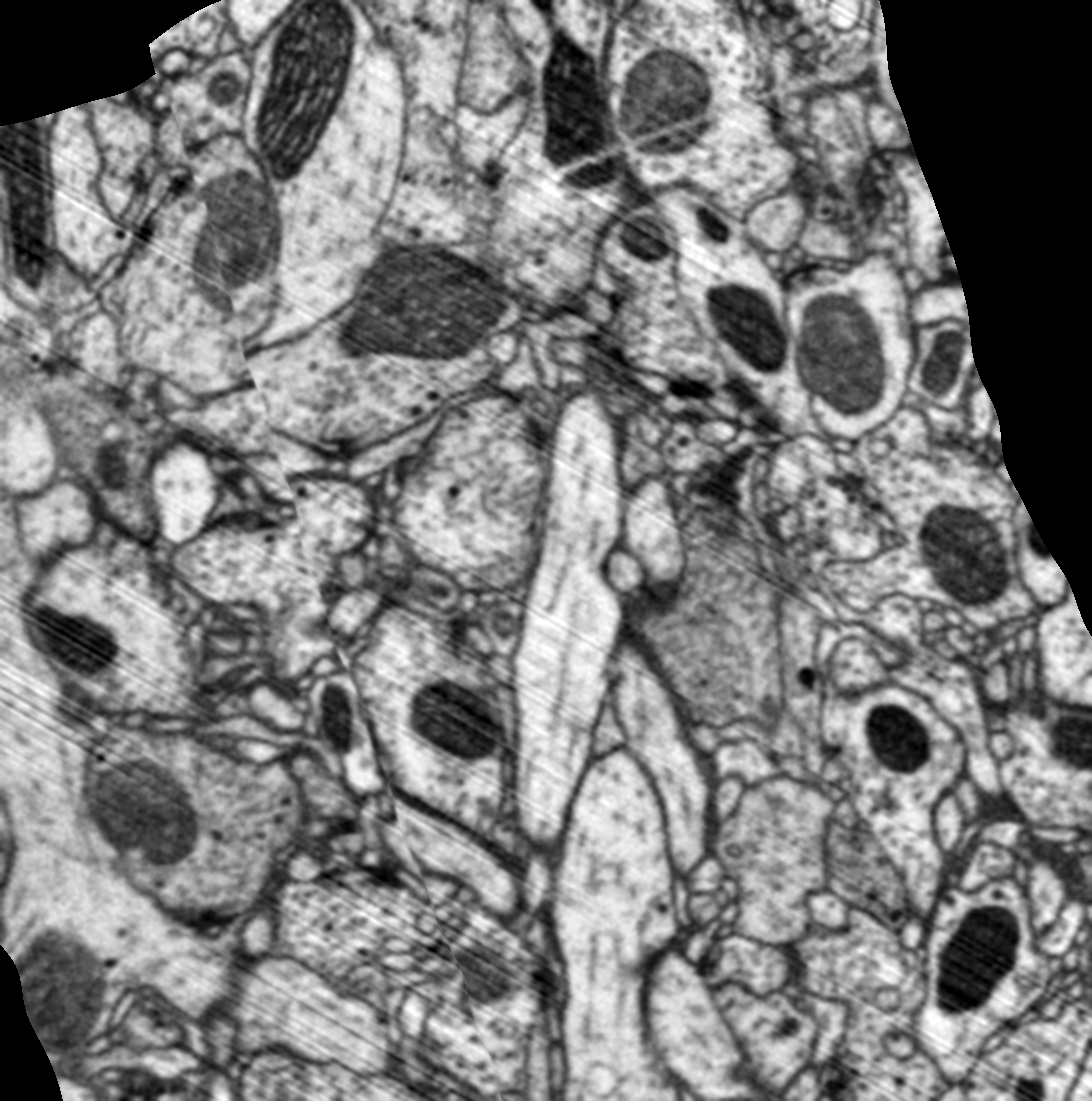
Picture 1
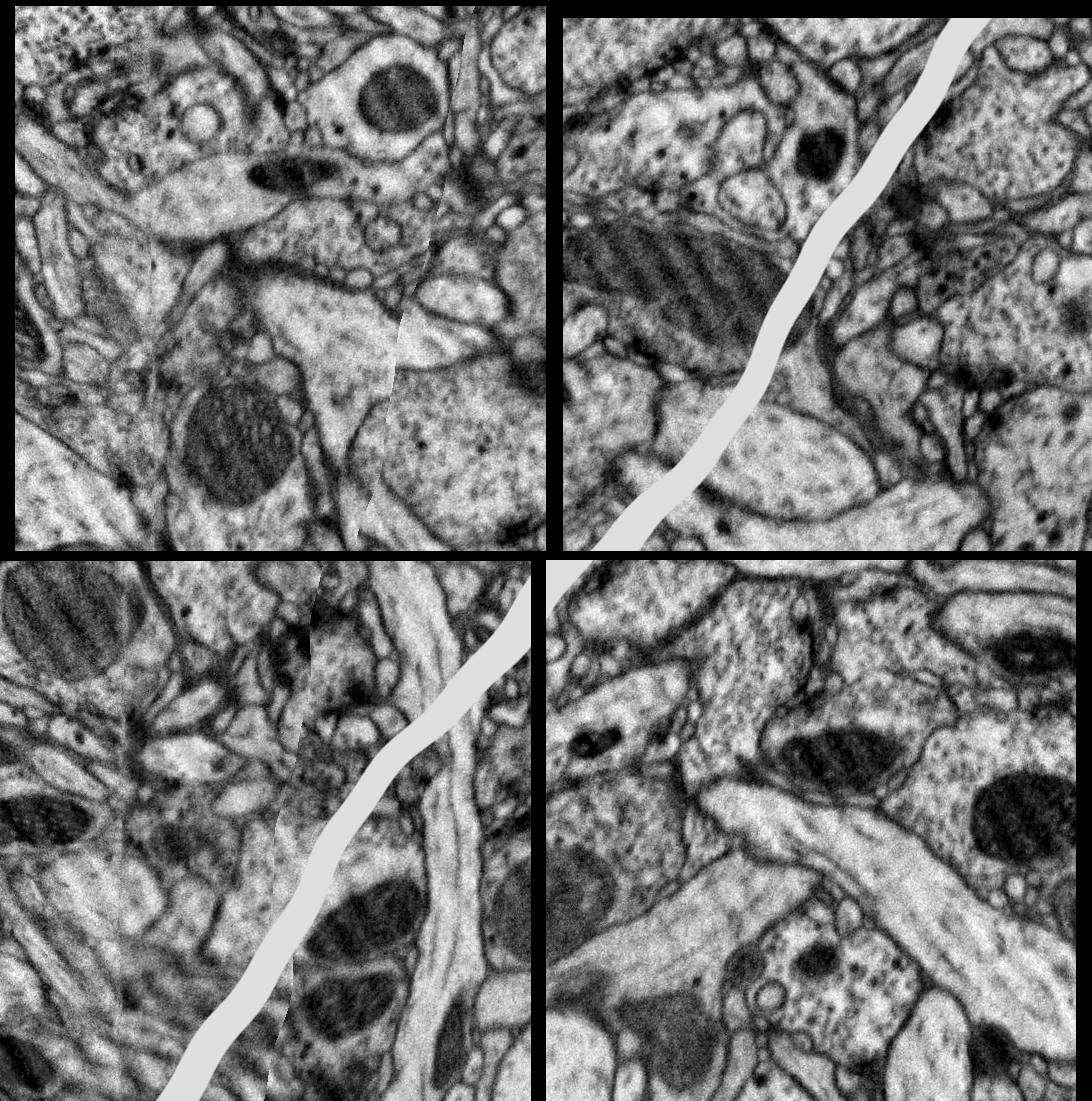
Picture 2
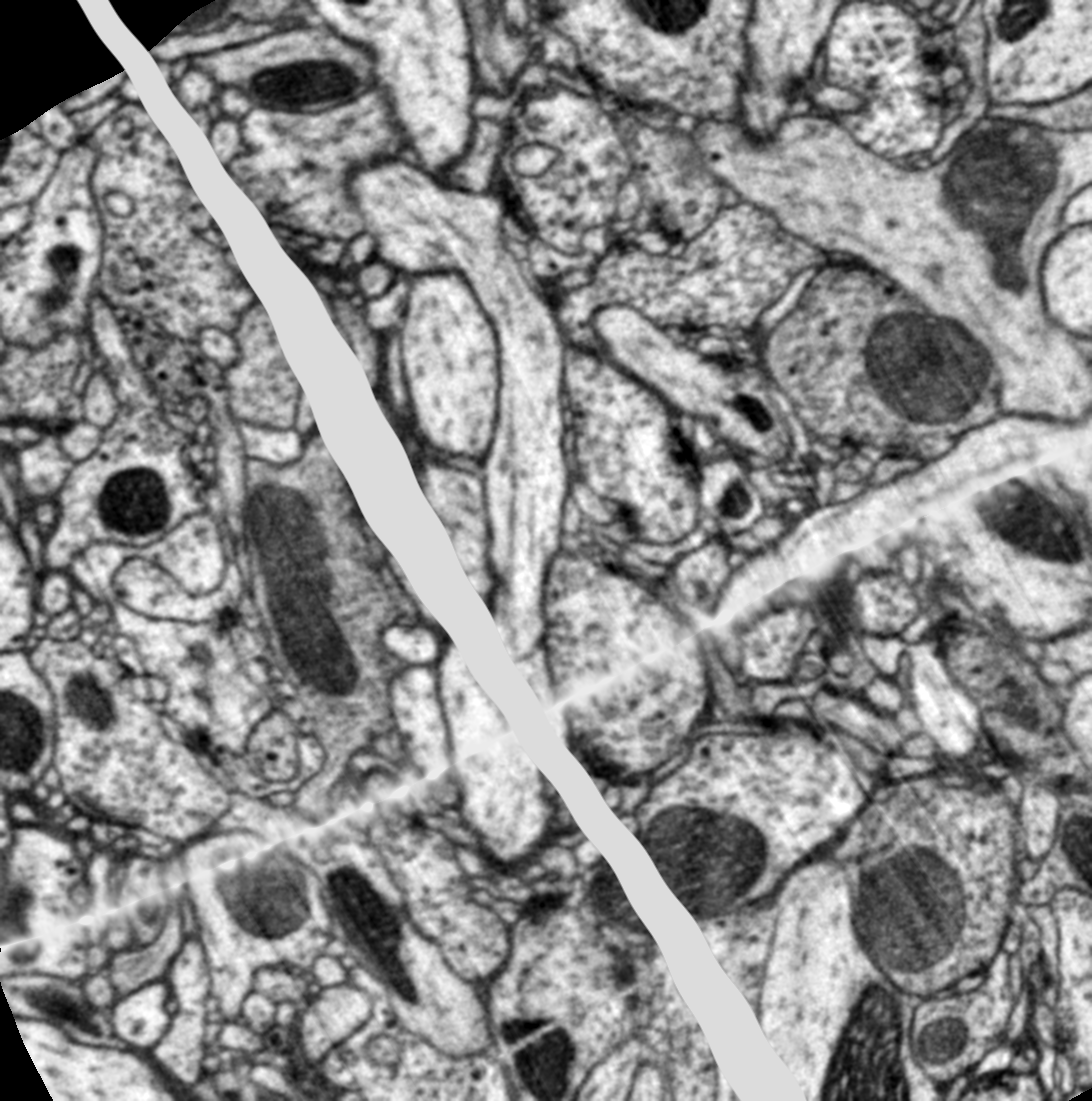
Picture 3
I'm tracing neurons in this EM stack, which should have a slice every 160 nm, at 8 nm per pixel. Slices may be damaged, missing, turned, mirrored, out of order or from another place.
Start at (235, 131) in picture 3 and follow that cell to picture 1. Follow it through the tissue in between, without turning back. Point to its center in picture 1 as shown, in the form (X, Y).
(830, 1016)

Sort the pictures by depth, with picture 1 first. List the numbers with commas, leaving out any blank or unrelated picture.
1, 3, 2

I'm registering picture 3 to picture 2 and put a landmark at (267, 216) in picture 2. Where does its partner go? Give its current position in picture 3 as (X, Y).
(437, 955)

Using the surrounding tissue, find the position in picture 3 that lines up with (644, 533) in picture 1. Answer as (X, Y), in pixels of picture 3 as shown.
(417, 682)

